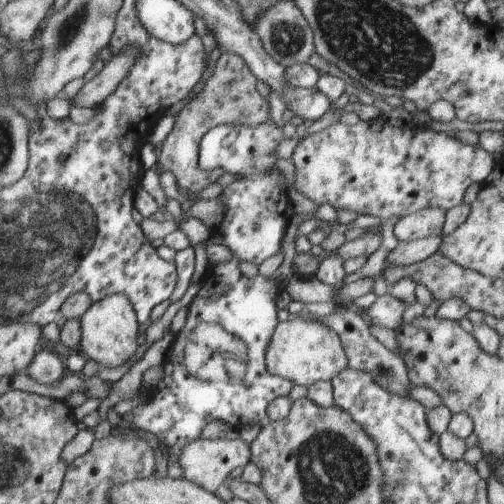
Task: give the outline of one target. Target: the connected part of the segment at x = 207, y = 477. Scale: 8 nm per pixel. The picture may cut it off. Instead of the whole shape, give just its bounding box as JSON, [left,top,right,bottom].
[180,437,252,494]

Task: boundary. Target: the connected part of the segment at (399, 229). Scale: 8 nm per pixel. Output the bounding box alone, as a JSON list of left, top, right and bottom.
[393,207,445,242]

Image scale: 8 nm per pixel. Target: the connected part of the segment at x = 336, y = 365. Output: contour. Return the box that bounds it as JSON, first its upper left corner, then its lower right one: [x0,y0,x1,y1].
[266,311,348,387]

